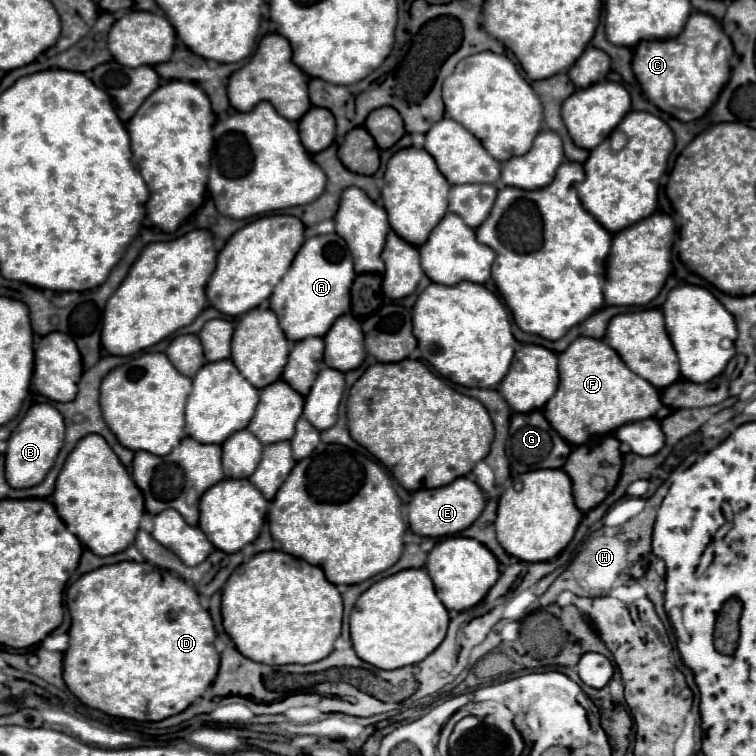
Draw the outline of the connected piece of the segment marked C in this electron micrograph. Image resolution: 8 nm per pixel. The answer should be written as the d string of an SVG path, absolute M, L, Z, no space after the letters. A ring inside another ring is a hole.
M696 11L678 37L640 43L634 49L632 69L650 103L680 121L694 121L712 107L728 83L732 53L730 37L722 31L722 25L714 17Z

